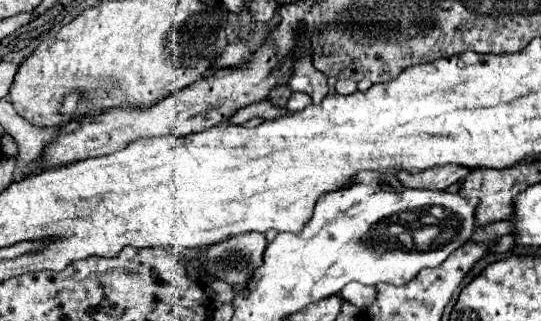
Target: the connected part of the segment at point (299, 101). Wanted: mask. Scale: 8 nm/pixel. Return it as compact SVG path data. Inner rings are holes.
M292 93L290 101L288 101L288 111L298 111L298 109L310 105L310 103L312 103L310 95L306 95L306 93Z

